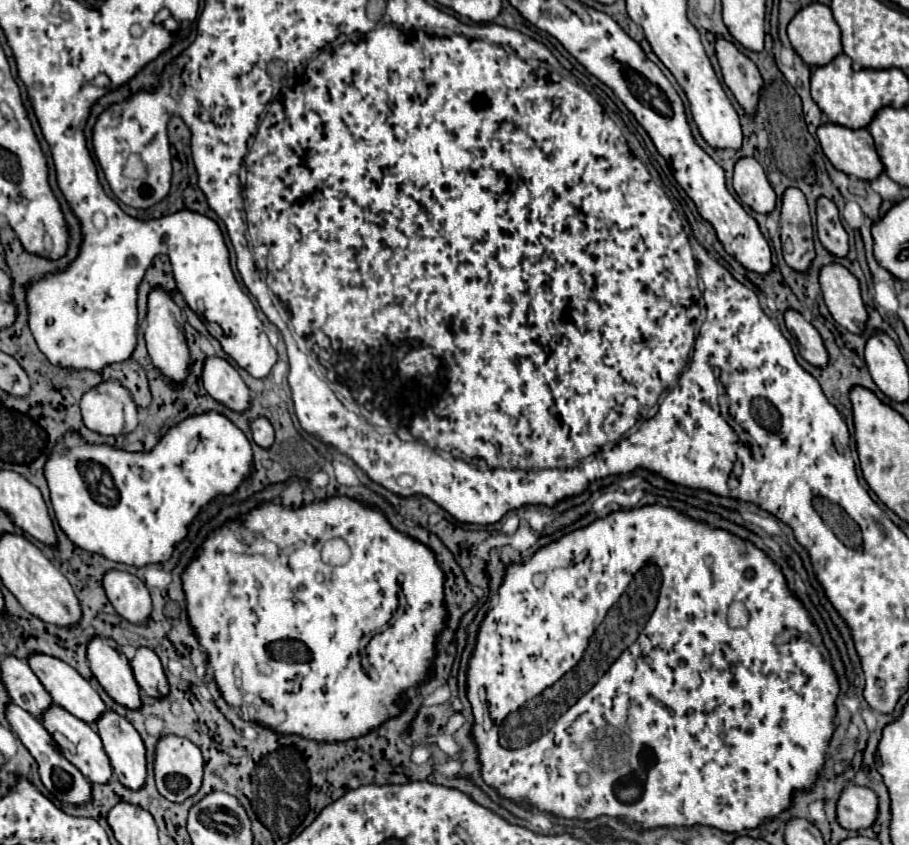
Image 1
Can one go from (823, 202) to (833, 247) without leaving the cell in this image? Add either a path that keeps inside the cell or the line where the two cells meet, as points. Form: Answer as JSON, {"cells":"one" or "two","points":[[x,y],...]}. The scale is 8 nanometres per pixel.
{"cells":"one","points":[[823,237]]}

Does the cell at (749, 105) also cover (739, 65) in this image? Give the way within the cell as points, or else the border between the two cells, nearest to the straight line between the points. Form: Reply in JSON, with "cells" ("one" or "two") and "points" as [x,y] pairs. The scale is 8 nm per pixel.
{"cells":"one","points":[[741,85]]}

